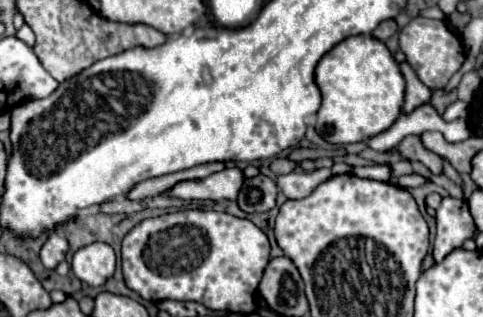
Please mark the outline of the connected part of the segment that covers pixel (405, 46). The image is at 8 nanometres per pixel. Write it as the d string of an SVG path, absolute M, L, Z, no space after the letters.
M422 16L414 18L406 28L402 28L400 50L406 54L406 62L414 68L418 78L430 90L444 88L448 84L450 76L460 70L460 66L464 64L464 58L466 58L464 44L462 44L460 36L456 32L452 32L444 24L444 20L428 20L428 18L422 18Z

